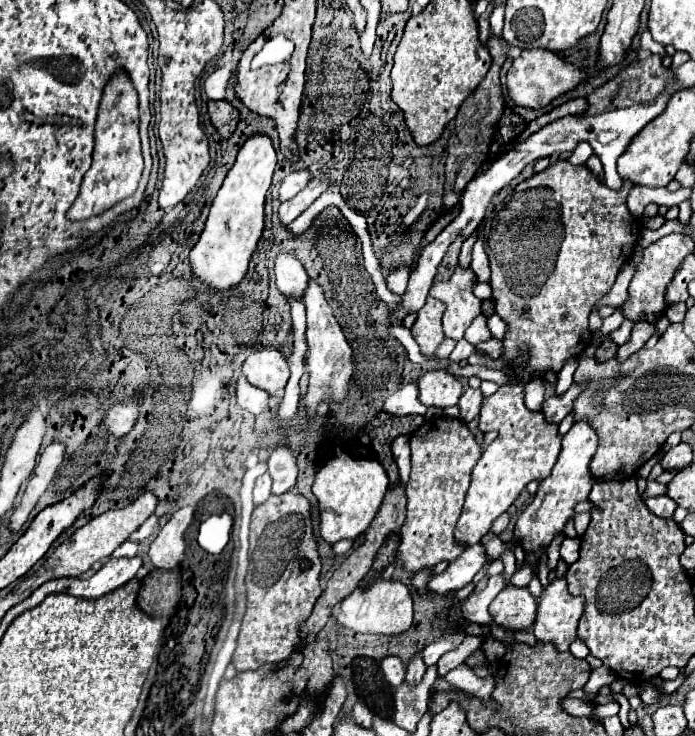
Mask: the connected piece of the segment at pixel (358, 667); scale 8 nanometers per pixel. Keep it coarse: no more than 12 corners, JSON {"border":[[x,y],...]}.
{"border":[[379,660],[351,664],[359,700],[381,718],[393,716],[393,692]]}

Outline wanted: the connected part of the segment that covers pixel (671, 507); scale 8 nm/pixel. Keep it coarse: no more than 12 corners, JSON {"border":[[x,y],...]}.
{"border":[[669,496],[647,498],[645,504],[659,518],[673,518],[677,504]]}

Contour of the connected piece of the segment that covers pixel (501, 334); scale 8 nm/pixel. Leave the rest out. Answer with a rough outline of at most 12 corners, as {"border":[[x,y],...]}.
{"border":[[497,314],[489,316],[489,330],[497,340],[505,338],[505,320]]}

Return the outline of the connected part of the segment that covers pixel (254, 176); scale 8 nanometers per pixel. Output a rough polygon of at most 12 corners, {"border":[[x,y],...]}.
{"border":[[253,134],[189,252],[211,292],[249,272],[277,154]]}

